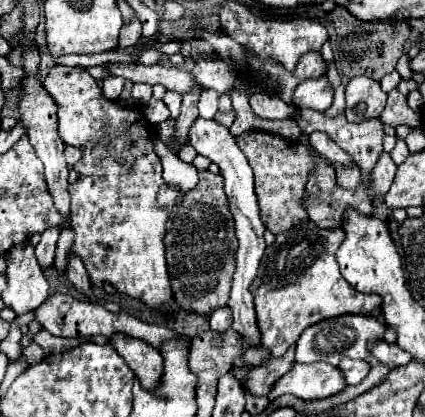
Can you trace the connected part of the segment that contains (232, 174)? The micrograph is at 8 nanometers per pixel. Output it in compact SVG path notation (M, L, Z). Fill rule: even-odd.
M197 119L189 131L189 145L195 147L195 151L203 157L209 157L215 165L219 165L221 175L225 179L225 195L229 199L229 209L235 219L235 233L239 239L239 249L237 249L237 269L233 275L233 287L231 287L231 299L229 299L229 309L233 311L233 329L239 331L243 337L243 353L247 351L249 345L261 345L261 333L255 321L255 309L253 309L253 293L251 293L251 283L257 275L259 261L265 251L265 223L261 221L259 215L259 205L257 205L257 195L253 191L253 171L247 163L247 157L243 151L237 147L235 137L229 133L227 127L215 123L213 119Z

